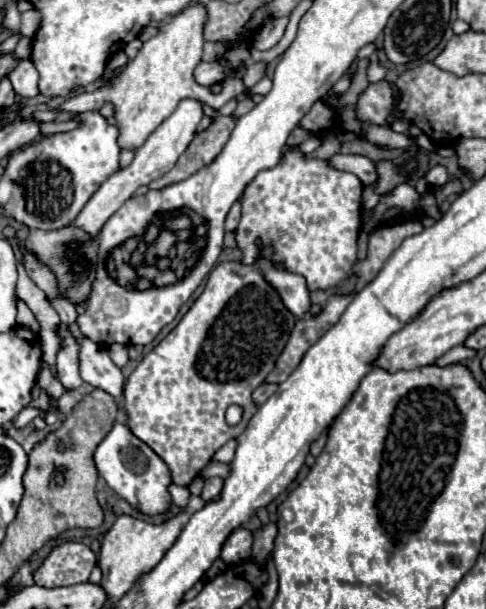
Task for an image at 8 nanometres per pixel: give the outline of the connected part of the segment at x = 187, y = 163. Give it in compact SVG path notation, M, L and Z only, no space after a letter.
M214 116L212 124L204 132L194 136L194 142L190 142L190 146L180 156L180 160L176 162L172 172L168 172L168 176L162 176L160 180L154 180L150 184L150 188L158 190L158 188L170 186L174 182L186 180L196 170L210 164L220 154L224 144L228 142L228 136L230 136L232 128L234 128L232 116Z

